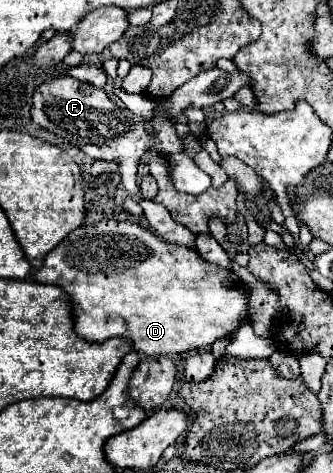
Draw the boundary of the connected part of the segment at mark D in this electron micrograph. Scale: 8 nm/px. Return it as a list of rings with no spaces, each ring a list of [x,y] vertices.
[[[104,219],[96,225],[82,225],[48,255],[54,255],[54,261],[44,261],[30,279],[42,285],[56,285],[68,293],[74,309],[74,331],[86,341],[102,343],[110,337],[120,337],[128,339],[134,351],[148,357],[174,355],[210,347],[214,341],[232,335],[248,319],[248,291],[232,271],[210,265],[194,249],[170,245],[130,221]]]

